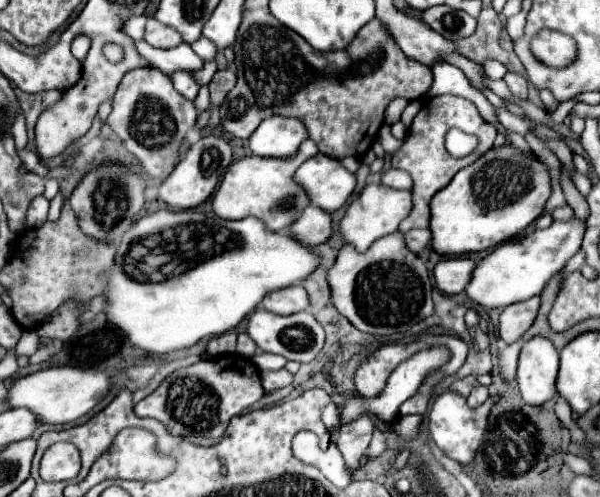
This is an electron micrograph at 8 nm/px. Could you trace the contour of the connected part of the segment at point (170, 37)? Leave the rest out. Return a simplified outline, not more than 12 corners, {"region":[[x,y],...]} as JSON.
{"region":[[148,17],[144,41],[172,49],[182,43],[178,31]]}

